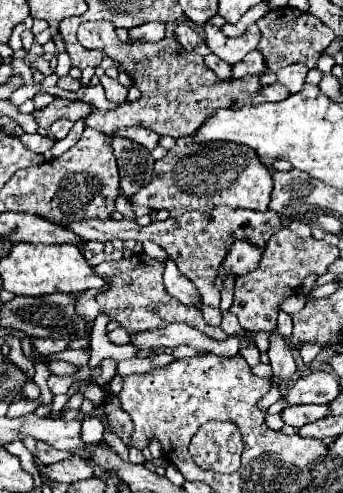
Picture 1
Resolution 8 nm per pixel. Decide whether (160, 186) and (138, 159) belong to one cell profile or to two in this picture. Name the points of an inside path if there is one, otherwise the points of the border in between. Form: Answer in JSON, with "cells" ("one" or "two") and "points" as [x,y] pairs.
{"cells":"two","points":[[129,199],[132,199],[142,188],[150,184],[155,161]]}

